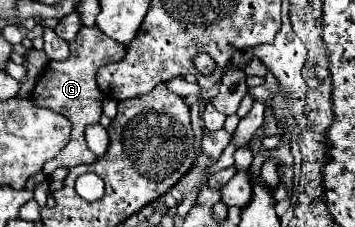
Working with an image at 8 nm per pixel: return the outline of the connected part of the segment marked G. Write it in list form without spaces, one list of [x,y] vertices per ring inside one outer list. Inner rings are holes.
[[[95,24],[93,28],[79,28],[77,36],[73,42],[69,42],[69,58],[63,62],[49,62],[45,66],[45,70],[41,72],[41,78],[37,80],[31,100],[37,106],[49,108],[57,114],[63,114],[69,122],[71,122],[71,140],[69,144],[63,148],[63,152],[59,152],[57,158],[47,161],[42,171],[46,176],[53,173],[53,170],[65,166],[65,168],[73,168],[79,164],[93,164],[97,160],[97,156],[89,150],[87,142],[85,142],[85,128],[89,124],[97,124],[101,118],[101,92],[95,86],[95,74],[101,66],[111,64],[111,62],[119,62],[125,56],[125,48],[123,44],[115,44],[115,40],[111,40],[109,36],[103,36],[103,32],[99,32],[99,26]]]

